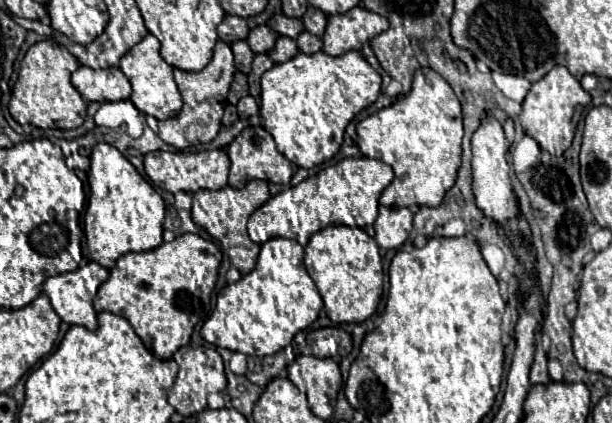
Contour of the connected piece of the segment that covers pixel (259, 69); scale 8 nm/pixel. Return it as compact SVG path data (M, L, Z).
M255 55L255 59L253 59L253 69L251 69L251 73L249 73L249 93L251 93L251 97L259 99L259 95L261 95L259 79L261 79L261 75L263 75L267 69L271 69L271 67L273 67L273 61L271 61L267 55Z

